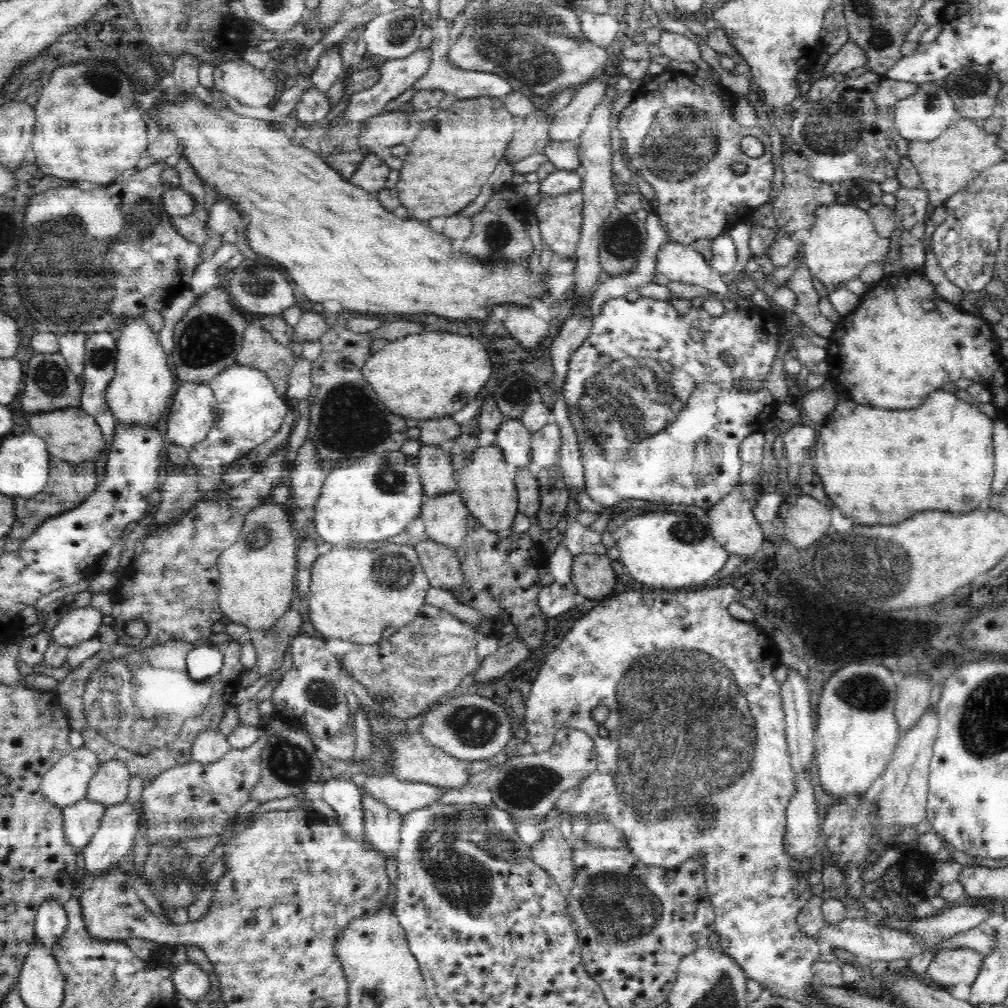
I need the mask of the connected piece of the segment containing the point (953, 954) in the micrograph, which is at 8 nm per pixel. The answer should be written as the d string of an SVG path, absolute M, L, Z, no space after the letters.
M970 949L944 950L935 956L923 976L946 988L956 1000L968 1001L984 960Z

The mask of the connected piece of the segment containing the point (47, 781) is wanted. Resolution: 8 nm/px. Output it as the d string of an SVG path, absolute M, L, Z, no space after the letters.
M84 745L63 756L45 773L41 782L43 797L50 804L59 808L66 808L68 804L74 804L87 795L87 788L91 778L97 773L100 766L97 754L86 748Z

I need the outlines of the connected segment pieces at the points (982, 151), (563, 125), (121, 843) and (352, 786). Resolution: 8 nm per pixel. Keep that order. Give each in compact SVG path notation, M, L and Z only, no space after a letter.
M964 117L956 118L936 140L909 142L908 157L916 167L923 187L928 191L931 210L970 184L979 172L1004 161L1006 151L997 142L997 134L986 133L978 121Z
M600 77L579 85L570 104L554 115L548 131L549 141L568 142L578 139L587 127L590 114L604 98L608 85Z
M127 800L106 808L96 834L82 849L87 874L106 874L130 852L139 828L138 812Z
M344 777L323 784L322 798L336 811L339 827L352 838L365 842L362 792L358 782Z

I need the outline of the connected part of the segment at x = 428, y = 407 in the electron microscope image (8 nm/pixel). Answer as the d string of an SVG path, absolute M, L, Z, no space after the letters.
M422 332L390 342L366 360L361 372L388 410L422 421L462 410L490 380L492 364L486 348L470 336Z

